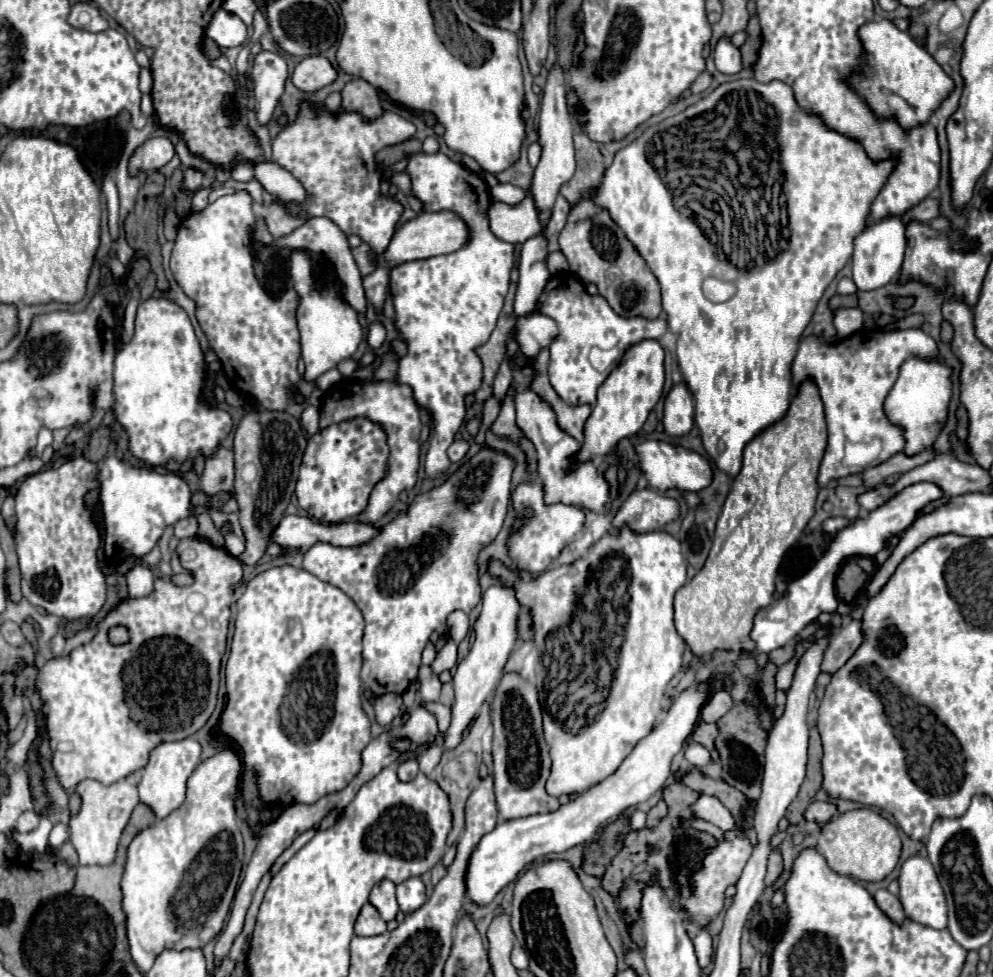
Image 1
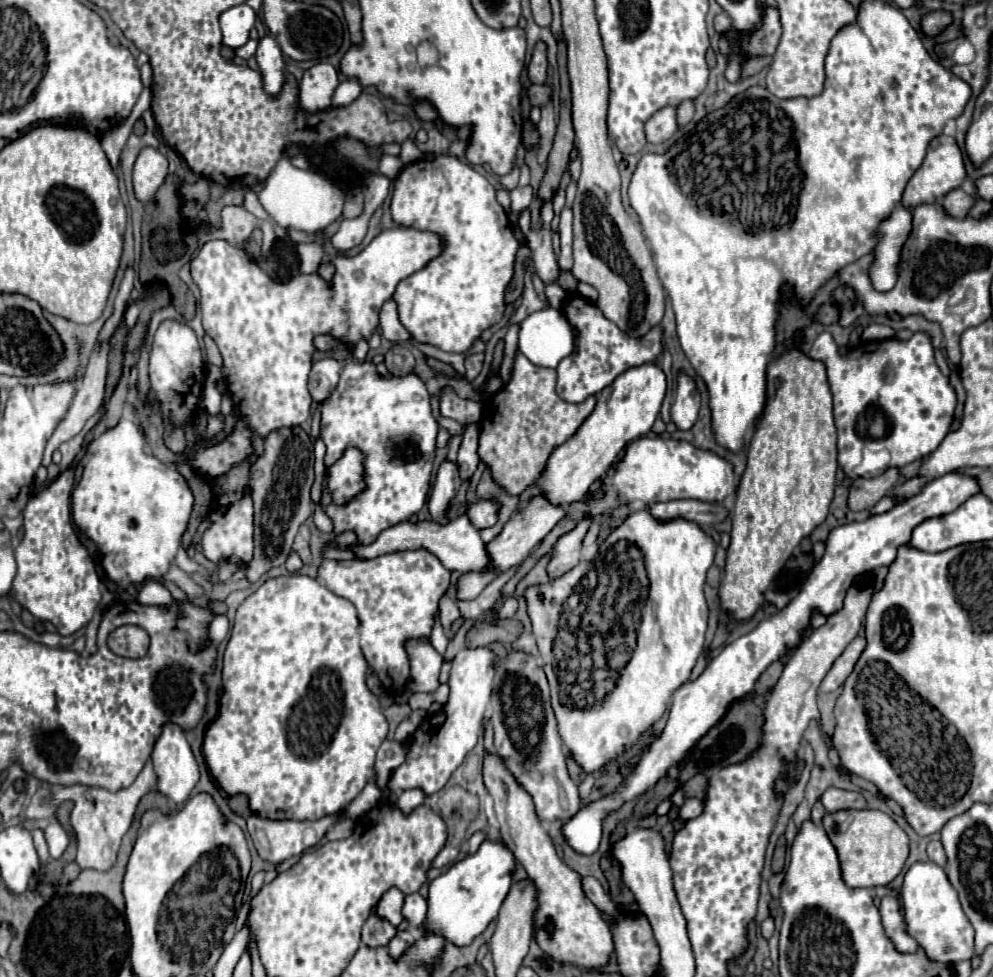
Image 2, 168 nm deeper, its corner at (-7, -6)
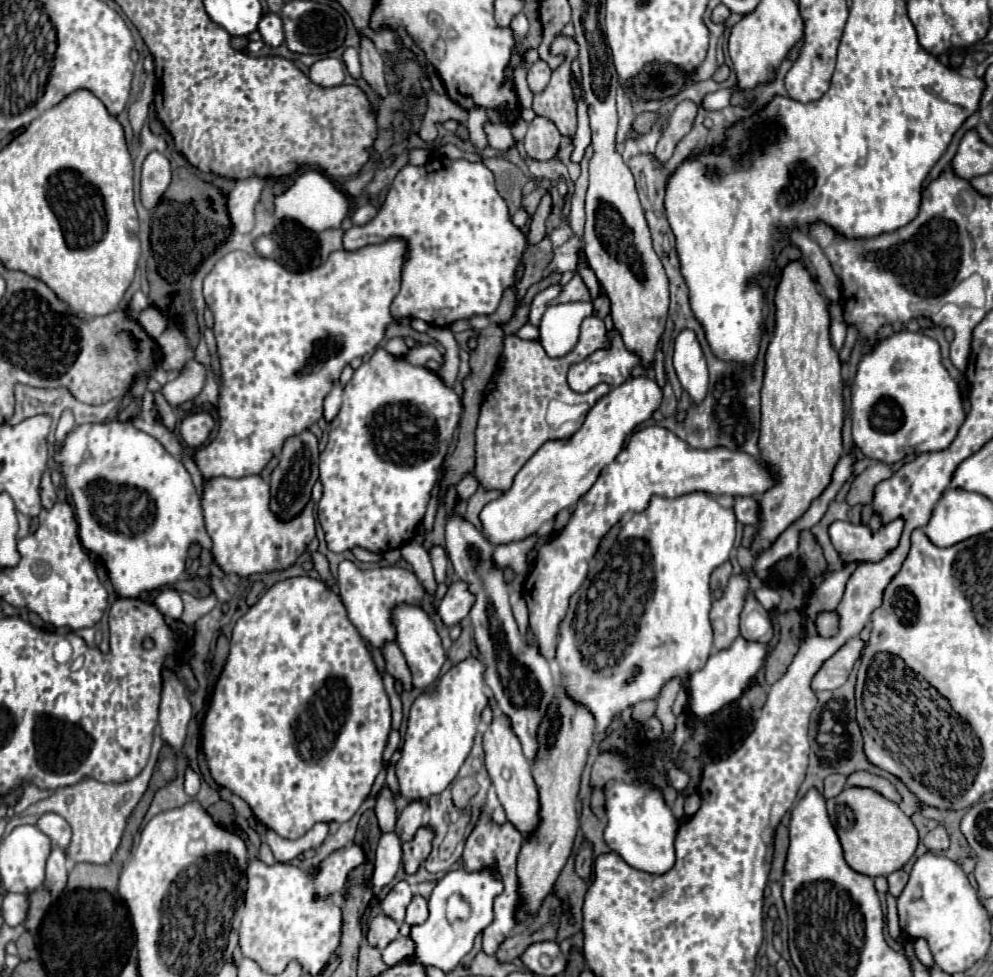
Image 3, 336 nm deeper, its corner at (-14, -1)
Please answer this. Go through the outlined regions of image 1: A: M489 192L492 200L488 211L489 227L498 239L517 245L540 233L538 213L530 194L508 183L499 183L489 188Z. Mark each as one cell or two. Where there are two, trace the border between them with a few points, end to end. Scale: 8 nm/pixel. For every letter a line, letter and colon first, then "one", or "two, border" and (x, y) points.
A: two, border (527, 194), (517, 204), (492, 201)

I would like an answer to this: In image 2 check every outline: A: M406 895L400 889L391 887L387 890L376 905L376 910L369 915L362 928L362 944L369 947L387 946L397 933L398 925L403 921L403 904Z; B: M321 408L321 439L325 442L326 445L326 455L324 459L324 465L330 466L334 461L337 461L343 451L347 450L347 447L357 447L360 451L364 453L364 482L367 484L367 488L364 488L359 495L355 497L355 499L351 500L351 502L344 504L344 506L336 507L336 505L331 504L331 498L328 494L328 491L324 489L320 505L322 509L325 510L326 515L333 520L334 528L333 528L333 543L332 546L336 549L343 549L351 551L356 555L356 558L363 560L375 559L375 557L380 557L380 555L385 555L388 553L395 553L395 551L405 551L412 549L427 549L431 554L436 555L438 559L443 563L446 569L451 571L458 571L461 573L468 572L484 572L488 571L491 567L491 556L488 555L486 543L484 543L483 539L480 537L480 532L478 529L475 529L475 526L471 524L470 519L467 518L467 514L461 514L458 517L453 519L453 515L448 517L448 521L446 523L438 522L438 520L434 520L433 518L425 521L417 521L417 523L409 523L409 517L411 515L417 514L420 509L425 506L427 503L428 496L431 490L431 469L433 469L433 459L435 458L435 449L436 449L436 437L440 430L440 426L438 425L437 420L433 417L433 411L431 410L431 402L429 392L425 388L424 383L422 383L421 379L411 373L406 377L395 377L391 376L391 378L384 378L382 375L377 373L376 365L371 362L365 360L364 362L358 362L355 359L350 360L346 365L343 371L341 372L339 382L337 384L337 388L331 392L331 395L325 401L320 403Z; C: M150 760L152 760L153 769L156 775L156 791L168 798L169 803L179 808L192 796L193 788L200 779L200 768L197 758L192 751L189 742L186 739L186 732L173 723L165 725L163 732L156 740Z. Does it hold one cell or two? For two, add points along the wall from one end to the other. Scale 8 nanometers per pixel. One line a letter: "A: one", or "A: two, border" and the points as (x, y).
A: two, border (375, 911), (385, 919), (395, 928)
B: two, border (407, 520), (397, 522), (385, 528), (369, 543), (360, 542), (349, 529), (333, 534)
C: one

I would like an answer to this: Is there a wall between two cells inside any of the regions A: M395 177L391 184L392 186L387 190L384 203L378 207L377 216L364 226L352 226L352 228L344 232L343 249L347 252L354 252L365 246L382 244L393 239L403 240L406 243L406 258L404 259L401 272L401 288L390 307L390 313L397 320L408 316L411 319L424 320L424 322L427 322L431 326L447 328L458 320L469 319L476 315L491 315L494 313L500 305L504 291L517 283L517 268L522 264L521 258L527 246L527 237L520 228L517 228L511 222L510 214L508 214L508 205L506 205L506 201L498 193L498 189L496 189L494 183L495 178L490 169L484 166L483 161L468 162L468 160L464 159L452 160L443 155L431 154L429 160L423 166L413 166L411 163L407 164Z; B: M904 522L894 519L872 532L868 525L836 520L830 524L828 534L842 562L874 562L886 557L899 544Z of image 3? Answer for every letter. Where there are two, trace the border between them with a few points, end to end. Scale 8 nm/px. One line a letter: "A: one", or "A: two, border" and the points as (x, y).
A: one
B: one

